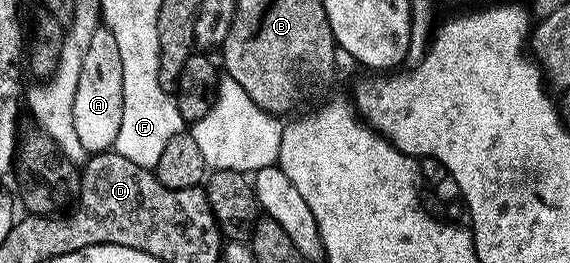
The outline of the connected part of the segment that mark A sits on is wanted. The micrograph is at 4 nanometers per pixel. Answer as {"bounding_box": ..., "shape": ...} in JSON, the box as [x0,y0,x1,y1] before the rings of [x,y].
{"bounding_box":[74,25,122,152],"shape":[[[101,25],[90,36],[90,44],[82,56],[78,88],[74,94],[74,130],[82,140],[85,152],[111,151],[116,144],[118,128],[122,128],[122,56],[114,32]]]}

